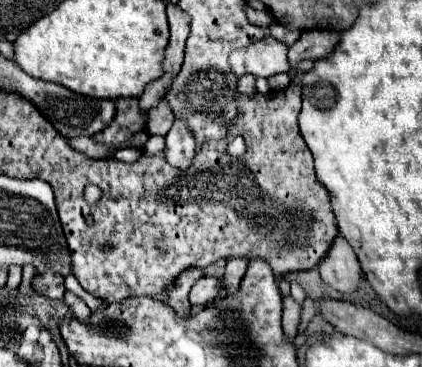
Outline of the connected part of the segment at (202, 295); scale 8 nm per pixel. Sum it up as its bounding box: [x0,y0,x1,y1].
[190,275,220,305]

